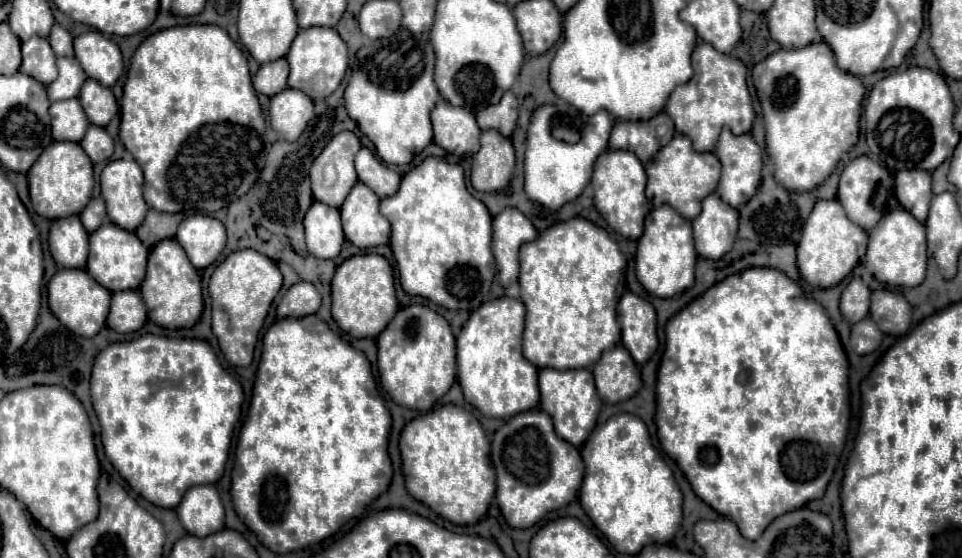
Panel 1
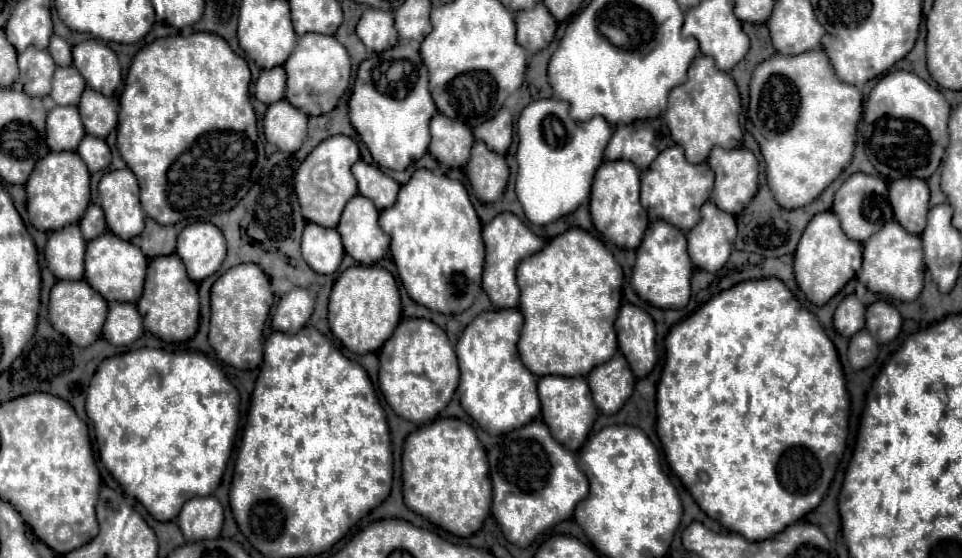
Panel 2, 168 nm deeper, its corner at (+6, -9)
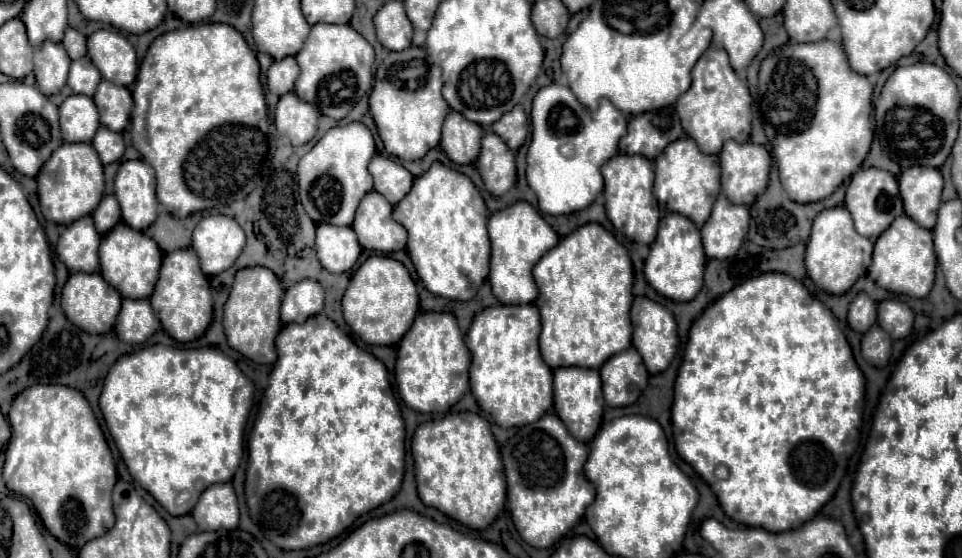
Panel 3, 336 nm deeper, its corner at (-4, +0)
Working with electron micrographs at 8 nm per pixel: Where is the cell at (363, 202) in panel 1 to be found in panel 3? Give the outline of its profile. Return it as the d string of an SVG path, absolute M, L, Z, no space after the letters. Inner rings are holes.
M367 193L355 213L353 229L363 249L391 253L405 249L407 231L391 217L393 205L381 193Z

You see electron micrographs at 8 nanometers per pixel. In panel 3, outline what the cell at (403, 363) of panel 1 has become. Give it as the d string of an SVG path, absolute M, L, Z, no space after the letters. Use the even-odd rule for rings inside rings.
M419 313L397 349L395 379L399 395L405 405L415 411L445 413L449 411L447 407L453 407L469 389L469 365L471 353L463 341L457 319L451 313Z

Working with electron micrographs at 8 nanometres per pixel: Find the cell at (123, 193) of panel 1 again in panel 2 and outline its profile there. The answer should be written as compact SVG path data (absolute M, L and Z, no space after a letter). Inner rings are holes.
M129 168L107 172L99 182L99 194L107 226L113 234L125 240L141 234L145 214L139 204L137 178Z

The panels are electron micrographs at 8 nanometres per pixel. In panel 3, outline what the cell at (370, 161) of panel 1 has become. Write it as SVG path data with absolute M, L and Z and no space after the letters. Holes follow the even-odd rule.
M375 155L369 163L369 173L375 181L375 191L381 193L391 205L397 205L411 189L413 175L389 157Z

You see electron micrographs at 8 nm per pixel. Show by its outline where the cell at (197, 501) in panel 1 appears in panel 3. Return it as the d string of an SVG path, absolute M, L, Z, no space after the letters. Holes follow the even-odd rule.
M231 483L207 487L191 515L201 531L235 529L239 523L239 507Z

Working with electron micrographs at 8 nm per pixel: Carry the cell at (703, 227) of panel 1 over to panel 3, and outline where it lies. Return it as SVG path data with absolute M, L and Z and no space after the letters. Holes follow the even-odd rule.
M717 197L713 213L701 227L703 249L709 259L733 257L749 229L749 209L745 205L733 205L727 197Z

